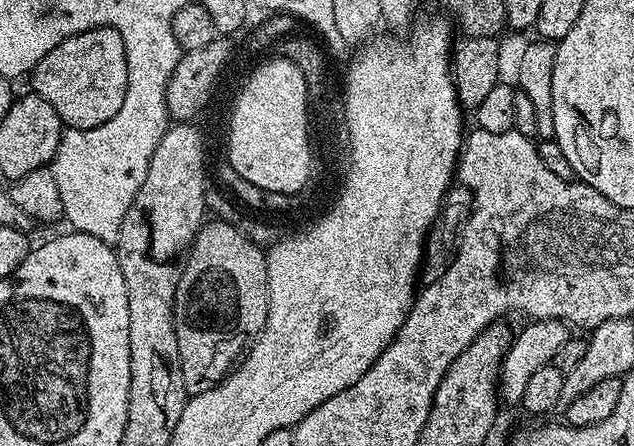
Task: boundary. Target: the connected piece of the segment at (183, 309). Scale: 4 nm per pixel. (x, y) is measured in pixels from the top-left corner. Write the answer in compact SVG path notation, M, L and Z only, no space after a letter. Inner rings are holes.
M214 218L203 223L202 229L196 234L194 245L185 257L181 270L182 277L178 279L174 299L176 346L184 386L190 396L195 396L204 390L212 390L212 386L225 380L239 363L243 353L262 332L264 322L268 318L270 301L266 252L246 238L238 228Z

